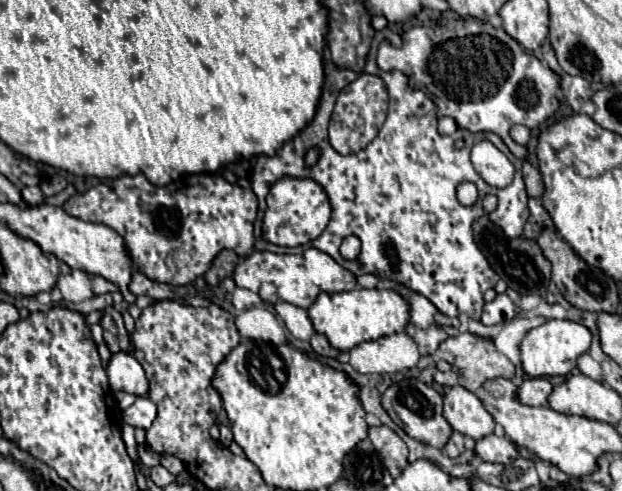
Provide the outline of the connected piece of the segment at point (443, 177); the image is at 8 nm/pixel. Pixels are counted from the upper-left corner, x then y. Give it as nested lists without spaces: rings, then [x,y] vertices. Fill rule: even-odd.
[[[390,28],[378,32],[372,42],[372,50],[368,54],[368,62],[364,66],[364,72],[378,74],[384,82],[388,82],[388,92],[390,92],[388,118],[386,118],[382,130],[378,132],[378,136],[370,142],[370,146],[366,146],[358,154],[342,156],[330,146],[330,142],[326,142],[326,124],[330,120],[334,98],[336,98],[336,92],[326,92],[318,106],[316,118],[292,142],[288,142],[276,156],[258,156],[258,162],[256,162],[254,174],[252,174],[252,190],[260,200],[260,212],[262,212],[268,188],[274,182],[278,182],[280,178],[292,176],[292,178],[316,180],[328,194],[328,200],[332,206],[332,218],[330,218],[330,224],[326,226],[326,230],[322,232],[322,236],[312,242],[314,248],[332,256],[340,266],[350,270],[354,276],[374,274],[382,280],[394,280],[394,282],[408,286],[410,290],[426,296],[442,314],[446,314],[450,318],[454,318],[458,314],[468,314],[470,318],[480,320],[482,296],[488,288],[496,286],[498,274],[494,274],[494,270],[490,270],[490,264],[486,262],[482,250],[476,246],[474,234],[472,234],[472,224],[482,216],[482,204],[476,202],[472,208],[462,208],[462,204],[456,198],[456,186],[462,182],[480,182],[480,198],[486,194],[496,194],[498,208],[492,212],[490,220],[494,224],[498,224],[500,228],[504,228],[504,234],[508,238],[518,238],[518,236],[522,236],[522,228],[528,220],[528,194],[526,194],[526,188],[522,186],[522,172],[520,172],[522,162],[510,150],[506,150],[506,156],[516,166],[516,176],[514,176],[512,184],[506,188],[490,186],[478,172],[474,172],[474,166],[470,164],[470,148],[474,146],[476,136],[474,134],[466,136],[466,148],[462,148],[462,150],[454,148],[456,140],[452,136],[438,134],[438,128],[436,128],[438,126],[438,120],[436,120],[438,106],[434,106],[434,100],[426,92],[410,88],[410,82],[404,72],[400,72],[400,70],[384,72],[378,68],[376,50],[382,40],[388,40],[396,48],[402,46],[401,36],[392,32]],[[312,146],[318,146],[322,150],[322,156],[314,168],[306,168],[304,166],[304,150],[310,150]],[[352,234],[360,238],[362,252],[356,260],[350,262],[340,256],[338,248],[340,248],[340,242]]]

